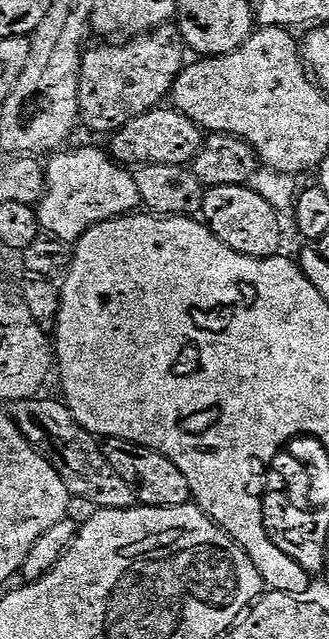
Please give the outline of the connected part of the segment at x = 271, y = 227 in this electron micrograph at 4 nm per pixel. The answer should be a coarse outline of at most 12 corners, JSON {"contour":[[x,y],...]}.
{"contour":[[248,185],[214,187],[202,220],[226,247],[274,257],[281,214]]}

